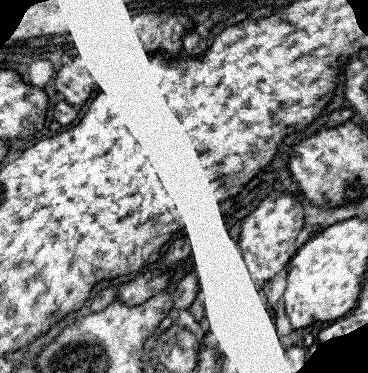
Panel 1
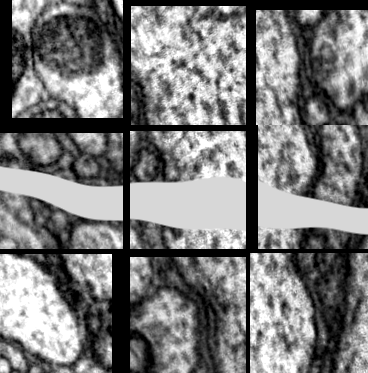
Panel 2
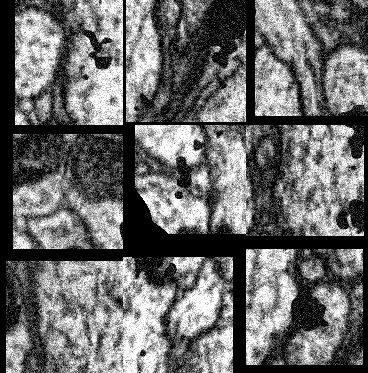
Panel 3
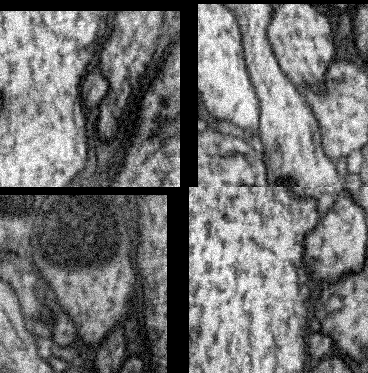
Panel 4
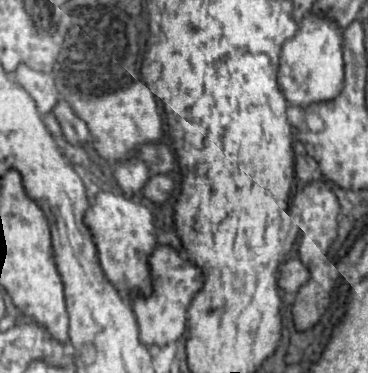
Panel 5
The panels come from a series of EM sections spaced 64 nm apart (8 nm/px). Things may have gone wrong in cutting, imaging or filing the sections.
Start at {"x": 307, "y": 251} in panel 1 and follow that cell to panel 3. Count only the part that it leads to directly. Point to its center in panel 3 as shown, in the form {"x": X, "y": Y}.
{"x": 273, "y": 106}

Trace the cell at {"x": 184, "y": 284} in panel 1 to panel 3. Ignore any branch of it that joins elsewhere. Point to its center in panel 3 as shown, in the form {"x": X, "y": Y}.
{"x": 341, "y": 11}

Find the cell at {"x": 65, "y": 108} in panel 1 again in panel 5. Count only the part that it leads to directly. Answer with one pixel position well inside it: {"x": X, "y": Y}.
{"x": 306, "y": 167}

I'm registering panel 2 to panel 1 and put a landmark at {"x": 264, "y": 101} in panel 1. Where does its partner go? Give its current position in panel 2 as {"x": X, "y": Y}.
{"x": 237, "y": 306}

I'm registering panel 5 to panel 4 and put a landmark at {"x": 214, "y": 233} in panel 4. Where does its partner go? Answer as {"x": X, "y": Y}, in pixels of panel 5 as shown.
{"x": 196, "y": 45}

